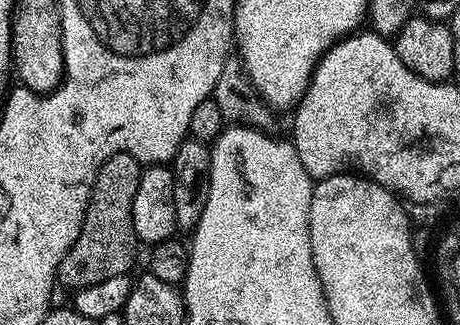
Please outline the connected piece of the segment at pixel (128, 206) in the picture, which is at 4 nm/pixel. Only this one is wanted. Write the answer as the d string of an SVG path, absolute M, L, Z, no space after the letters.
M114 153L99 168L81 231L57 270L60 286L68 285L71 291L84 289L93 283L105 283L105 279L113 279L113 275L130 270L135 252L141 249L133 227L133 195L137 195L137 183L143 171L144 166L132 153Z

